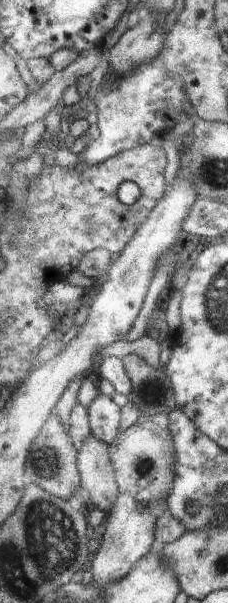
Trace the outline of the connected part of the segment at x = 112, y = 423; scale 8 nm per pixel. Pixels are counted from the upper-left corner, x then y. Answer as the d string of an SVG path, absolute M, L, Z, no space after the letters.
M101 394L90 407L90 418L95 437L108 444L117 439L121 427L121 407L115 399Z

